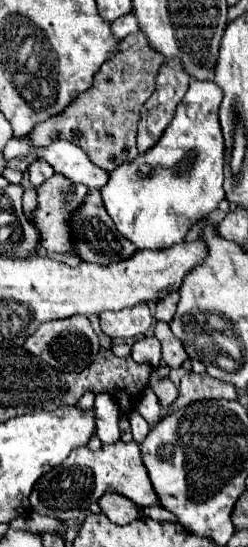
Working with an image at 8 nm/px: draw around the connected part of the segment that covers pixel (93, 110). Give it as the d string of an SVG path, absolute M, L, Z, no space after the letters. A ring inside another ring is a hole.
M143 32L129 34L123 38L123 42L119 42L119 54L101 66L101 70L95 74L93 86L85 94L79 94L79 98L63 114L35 126L35 130L29 134L31 144L35 148L43 148L55 138L75 142L75 146L87 152L93 164L107 172L113 172L119 166L119 160L121 164L135 160L139 156L135 146L139 110L155 88L155 76L163 60L163 54L155 54L151 46L147 46Z

